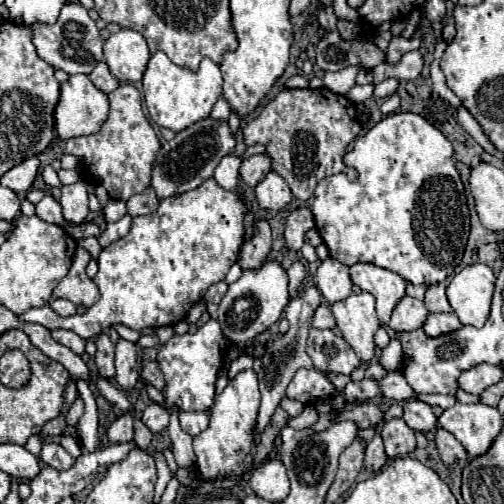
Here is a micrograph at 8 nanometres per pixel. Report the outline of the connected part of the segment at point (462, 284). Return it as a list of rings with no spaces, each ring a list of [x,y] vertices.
[[[485,264],[463,268],[447,286],[447,298],[461,324],[481,328],[489,316],[495,274]]]

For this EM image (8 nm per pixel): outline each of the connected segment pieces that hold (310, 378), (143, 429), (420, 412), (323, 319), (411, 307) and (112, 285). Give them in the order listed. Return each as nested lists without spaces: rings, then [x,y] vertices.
[[[301,368],[295,372],[291,384],[287,386],[287,396],[295,398],[303,404],[313,404],[321,396],[333,396],[335,388],[329,382],[327,376],[323,376],[319,370]]]
[[[135,420],[135,444],[141,450],[147,450],[151,444],[151,438],[153,438],[153,432],[141,420]]]
[[[405,400],[403,402],[403,420],[409,428],[417,432],[429,432],[437,426],[437,418],[431,412],[431,406],[421,400]]]
[[[321,304],[315,310],[315,316],[313,316],[311,324],[313,324],[313,328],[335,328],[335,318],[331,314],[329,304]]]
[[[405,296],[401,298],[401,302],[395,306],[391,320],[389,320],[389,328],[393,328],[395,332],[411,332],[417,330],[425,324],[427,320],[427,308],[421,300]]]
[[[213,178],[205,180],[195,190],[165,198],[155,214],[135,216],[129,234],[101,250],[97,258],[99,272],[93,278],[95,284],[99,286],[101,298],[91,308],[87,308],[83,316],[75,314],[69,318],[61,318],[49,306],[41,306],[41,308],[31,308],[29,312],[23,312],[19,320],[41,324],[47,330],[57,330],[57,328],[71,330],[85,340],[99,336],[103,328],[109,328],[115,324],[123,324],[131,330],[141,330],[147,326],[151,328],[175,326],[177,322],[185,320],[185,314],[195,302],[203,298],[203,292],[211,284],[223,280],[231,264],[237,262],[239,250],[243,246],[243,234],[245,234],[243,214],[245,214],[245,204],[233,192],[227,192],[219,184],[215,184]]]

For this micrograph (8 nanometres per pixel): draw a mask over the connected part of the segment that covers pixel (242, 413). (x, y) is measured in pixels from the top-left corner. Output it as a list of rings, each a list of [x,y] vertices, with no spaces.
[[[255,370],[239,372],[233,380],[229,380],[225,390],[215,398],[213,408],[209,410],[211,420],[207,430],[203,430],[193,438],[193,448],[195,448],[201,476],[215,478],[225,474],[243,474],[243,458],[255,446],[253,426],[259,410],[259,398],[261,396],[259,396]]]

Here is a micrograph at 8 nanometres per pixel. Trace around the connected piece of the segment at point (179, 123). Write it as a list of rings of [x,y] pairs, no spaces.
[[[155,52],[151,56],[143,76],[143,94],[151,120],[157,126],[171,128],[175,132],[185,130],[187,126],[195,124],[201,118],[207,118],[211,114],[213,104],[221,96],[221,86],[223,86],[221,70],[209,58],[203,58],[201,68],[197,72],[191,72],[187,68],[173,64],[165,52]]]

